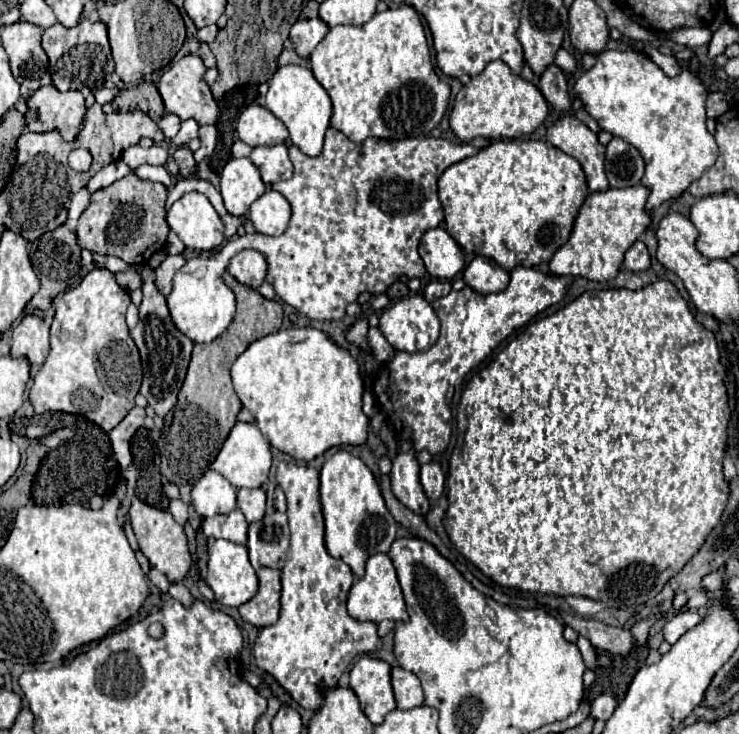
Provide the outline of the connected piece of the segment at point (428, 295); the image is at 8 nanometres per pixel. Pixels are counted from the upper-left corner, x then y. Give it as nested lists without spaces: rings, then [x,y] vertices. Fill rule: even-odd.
[[[434,280],[434,282],[430,282],[430,284],[424,288],[424,298],[426,298],[428,302],[434,302],[436,298],[446,296],[450,290],[452,290],[452,288],[450,288],[450,282],[448,282],[448,280]]]

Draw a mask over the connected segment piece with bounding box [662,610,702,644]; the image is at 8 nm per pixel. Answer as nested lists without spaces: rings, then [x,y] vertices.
[[[686,610],[686,612],[674,614],[672,618],[666,620],[666,624],[664,624],[664,628],[662,628],[666,642],[676,644],[678,638],[680,638],[684,632],[688,632],[690,628],[694,628],[700,620],[702,620],[702,616],[700,616],[698,612],[694,612],[694,610]]]

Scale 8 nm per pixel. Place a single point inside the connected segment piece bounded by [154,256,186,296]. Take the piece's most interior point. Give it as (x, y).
(164, 272)

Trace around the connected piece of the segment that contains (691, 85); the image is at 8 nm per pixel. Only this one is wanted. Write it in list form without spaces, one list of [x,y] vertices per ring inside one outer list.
[[[604,50],[598,54],[598,62],[582,72],[572,90],[580,96],[584,108],[588,114],[598,122],[598,126],[612,136],[620,136],[628,144],[632,144],[646,162],[646,172],[642,178],[642,186],[650,190],[646,212],[652,212],[662,202],[678,198],[694,180],[698,180],[718,156],[718,146],[714,142],[714,136],[706,130],[706,88],[700,84],[696,76],[692,76],[688,70],[680,72],[676,78],[668,78],[646,54],[634,52],[634,50]]]

